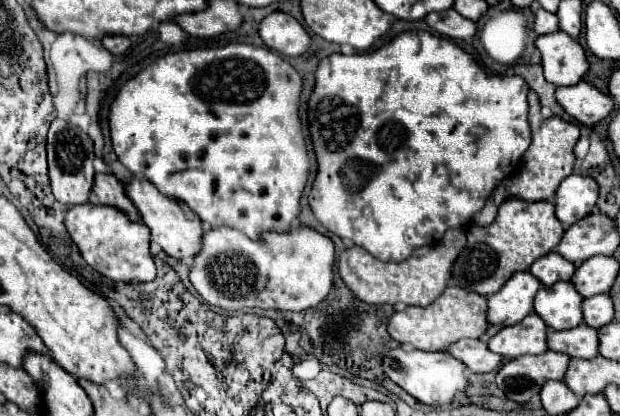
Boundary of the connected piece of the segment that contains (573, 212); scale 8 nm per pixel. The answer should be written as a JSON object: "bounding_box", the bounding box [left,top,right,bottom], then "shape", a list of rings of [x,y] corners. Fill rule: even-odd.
{"bounding_box":[555,174,599,226],"shape":[[[571,174],[557,188],[555,214],[563,226],[571,226],[591,214],[599,198],[599,184],[591,176]]]}

